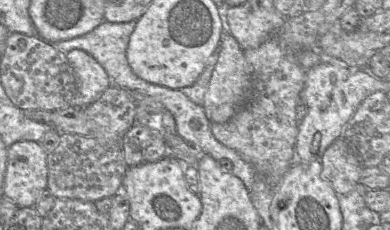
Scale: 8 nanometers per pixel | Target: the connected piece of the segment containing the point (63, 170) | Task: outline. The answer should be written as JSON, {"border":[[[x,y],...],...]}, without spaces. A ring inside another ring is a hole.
{"border":[[[63,133],[55,149],[47,157],[47,188],[56,198],[95,202],[112,197],[121,190],[128,169],[121,142],[104,138]]]}

